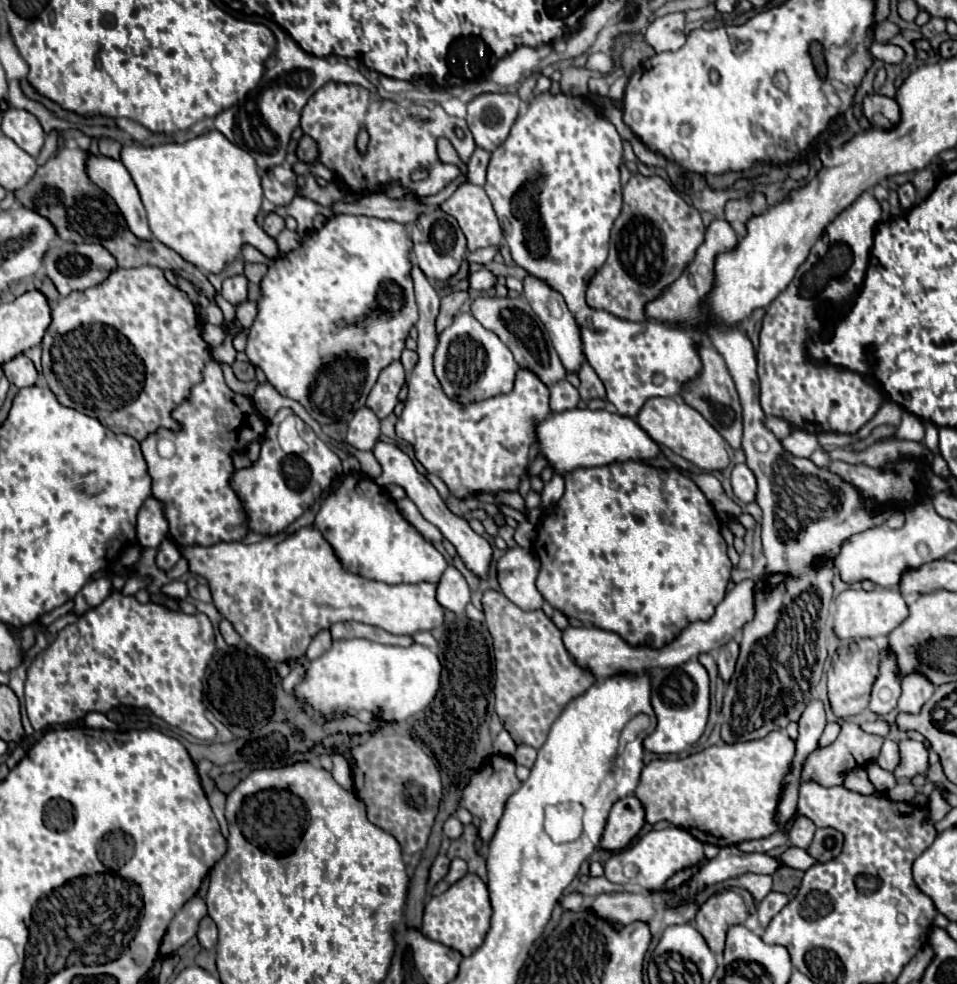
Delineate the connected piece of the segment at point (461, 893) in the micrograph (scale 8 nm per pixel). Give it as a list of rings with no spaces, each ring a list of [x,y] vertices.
[[[467,873],[445,893],[431,897],[431,901],[425,905],[421,931],[425,937],[439,941],[459,951],[463,957],[467,957],[483,943],[485,933],[489,931],[489,921],[491,921],[491,901],[487,885],[477,875]]]

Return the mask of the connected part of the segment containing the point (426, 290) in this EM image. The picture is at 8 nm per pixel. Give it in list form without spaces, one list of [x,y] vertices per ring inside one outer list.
[[[415,261],[411,267],[411,277],[419,309],[419,361],[407,381],[409,397],[397,421],[397,437],[413,443],[415,455],[423,467],[429,473],[441,477],[455,497],[471,497],[475,491],[487,491],[491,495],[499,489],[517,491],[517,485],[527,467],[529,447],[535,439],[535,423],[551,413],[549,389],[533,371],[519,369],[515,375],[515,385],[509,393],[471,403],[467,407],[447,399],[433,373],[433,353],[437,347],[435,317],[439,313],[439,295]]]

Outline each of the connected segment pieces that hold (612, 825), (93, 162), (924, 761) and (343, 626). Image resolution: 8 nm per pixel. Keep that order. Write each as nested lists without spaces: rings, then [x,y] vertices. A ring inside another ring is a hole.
[[[635,795],[619,799],[607,819],[607,827],[601,839],[601,847],[609,851],[619,851],[629,845],[629,841],[641,831],[645,823],[645,809],[641,799]]]
[[[87,155],[85,171],[89,179],[99,185],[107,195],[111,195],[117,203],[117,207],[123,211],[129,229],[139,239],[151,239],[151,231],[147,225],[145,207],[139,199],[139,191],[127,175],[127,169],[117,159],[105,157],[105,155]]]
[[[905,739],[899,743],[901,751],[901,779],[913,779],[915,775],[927,775],[929,753],[923,743]]]
[[[347,621],[347,623],[335,623],[329,627],[331,637],[333,639],[353,639],[353,637],[361,637],[361,639],[369,639],[375,643],[385,643],[385,645],[401,645],[407,647],[413,643],[411,637],[407,635],[393,635],[387,633],[379,627],[371,627],[365,623],[355,623],[355,621]]]

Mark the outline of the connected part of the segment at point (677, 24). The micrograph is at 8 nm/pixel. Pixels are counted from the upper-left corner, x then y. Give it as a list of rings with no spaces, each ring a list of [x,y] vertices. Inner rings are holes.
[[[669,13],[665,17],[657,17],[647,29],[647,43],[655,49],[655,53],[677,51],[683,47],[685,39],[685,13]]]

